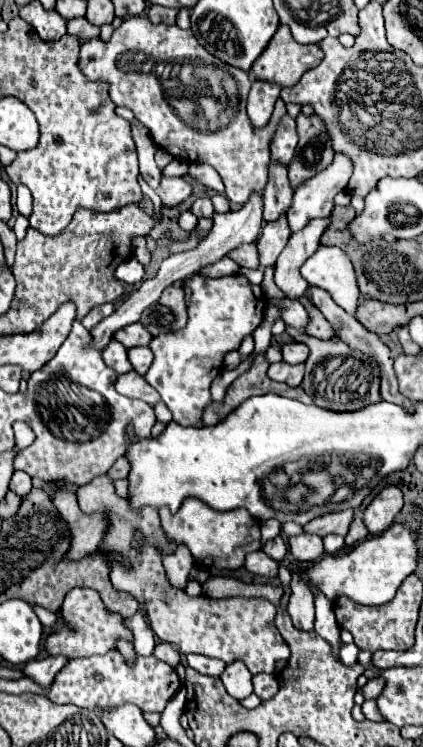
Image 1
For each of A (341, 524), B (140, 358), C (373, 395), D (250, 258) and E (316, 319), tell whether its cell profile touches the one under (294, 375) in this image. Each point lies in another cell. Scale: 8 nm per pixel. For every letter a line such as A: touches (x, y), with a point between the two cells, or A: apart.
A: apart
B: apart
C: touches (304, 373)
D: apart
E: apart

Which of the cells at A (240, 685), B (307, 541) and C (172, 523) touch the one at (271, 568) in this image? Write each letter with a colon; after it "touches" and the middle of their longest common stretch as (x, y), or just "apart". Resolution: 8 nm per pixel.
A: apart
B: apart
C: touches (247, 554)

